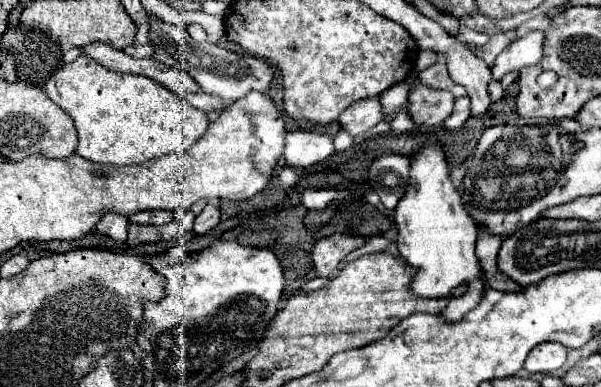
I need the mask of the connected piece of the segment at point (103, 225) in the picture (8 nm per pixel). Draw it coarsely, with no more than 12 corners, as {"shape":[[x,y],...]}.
{"shape":[[110,212],[98,222],[96,232],[126,242],[126,216]]}

